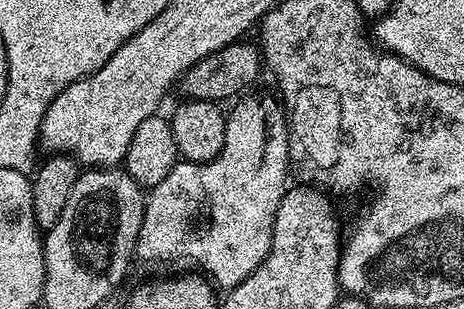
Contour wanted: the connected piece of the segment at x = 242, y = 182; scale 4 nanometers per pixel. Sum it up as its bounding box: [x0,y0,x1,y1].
[135,94,289,291]

